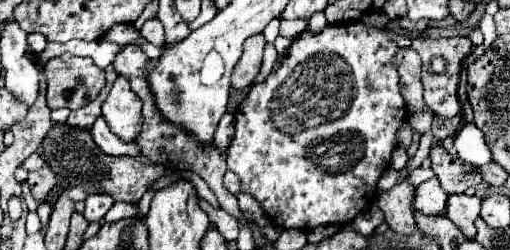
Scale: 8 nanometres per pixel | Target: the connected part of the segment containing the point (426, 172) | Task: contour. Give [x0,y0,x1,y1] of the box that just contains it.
[409,167,435,187]

